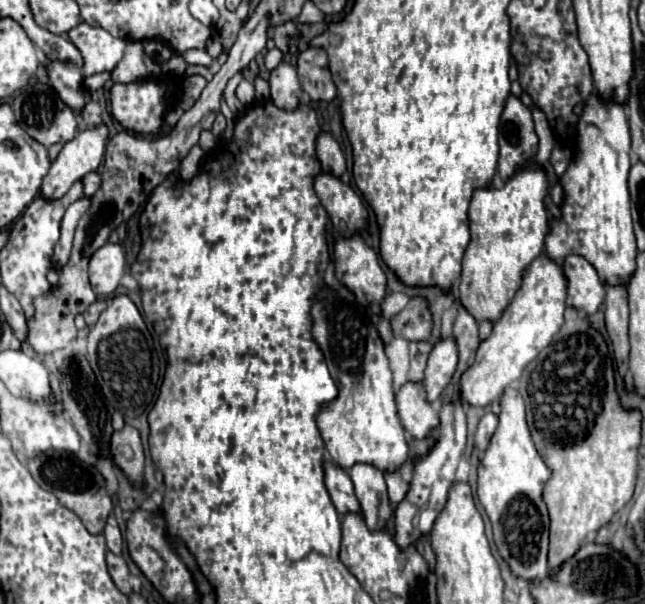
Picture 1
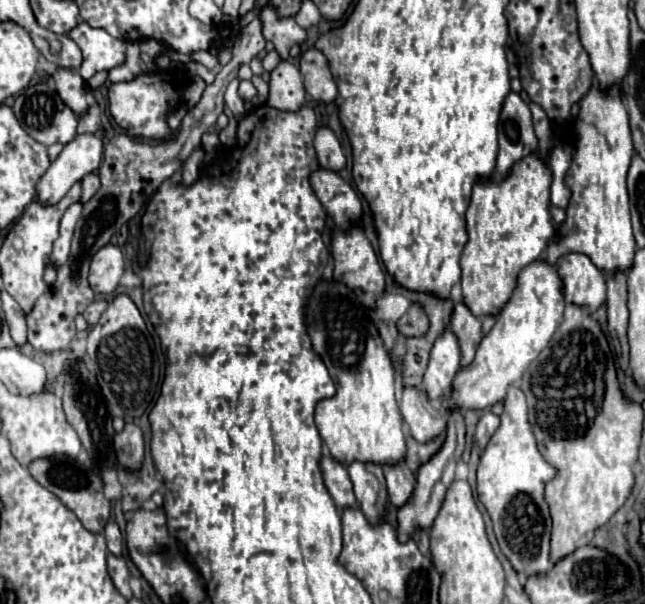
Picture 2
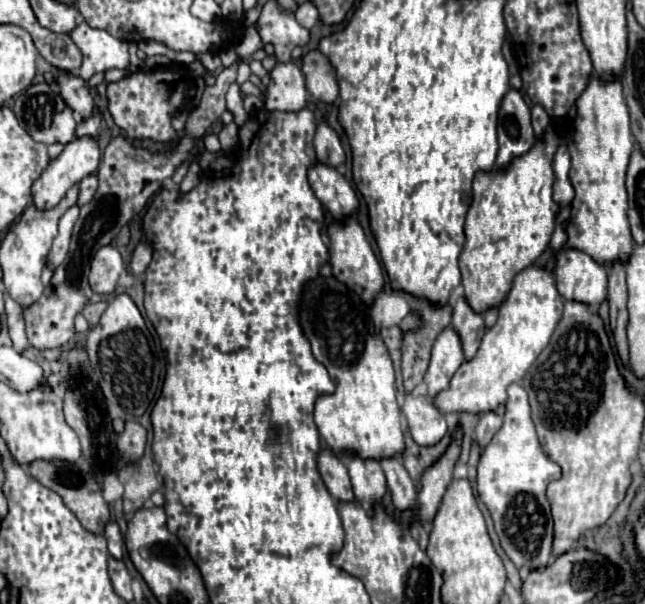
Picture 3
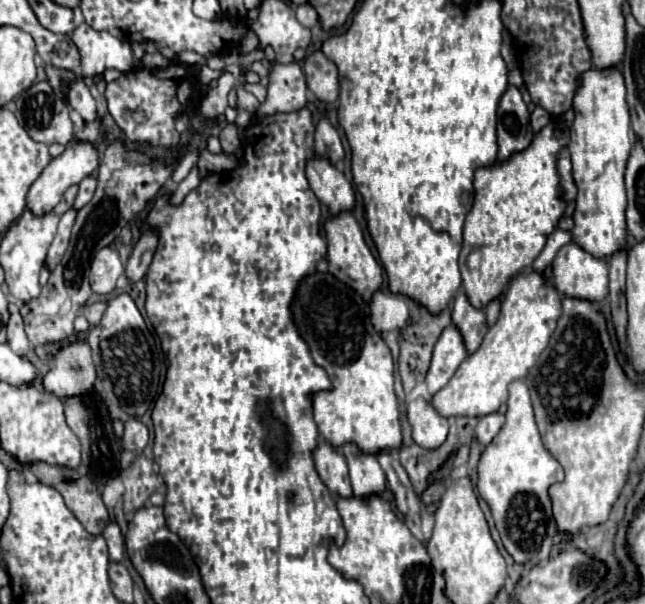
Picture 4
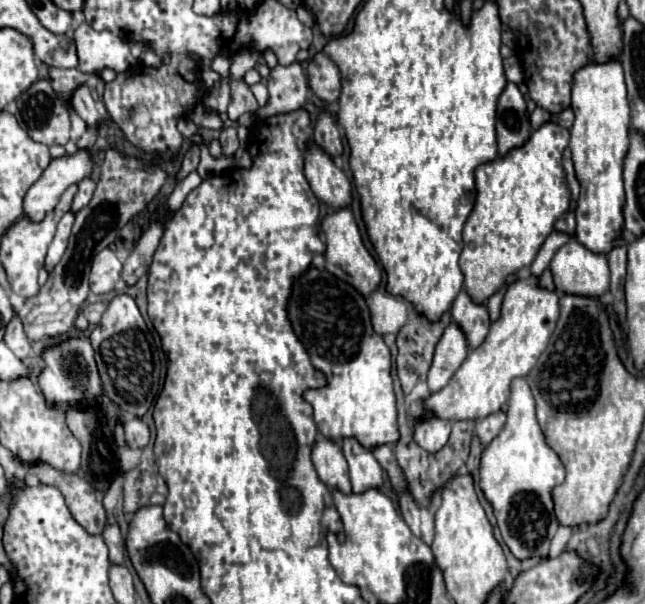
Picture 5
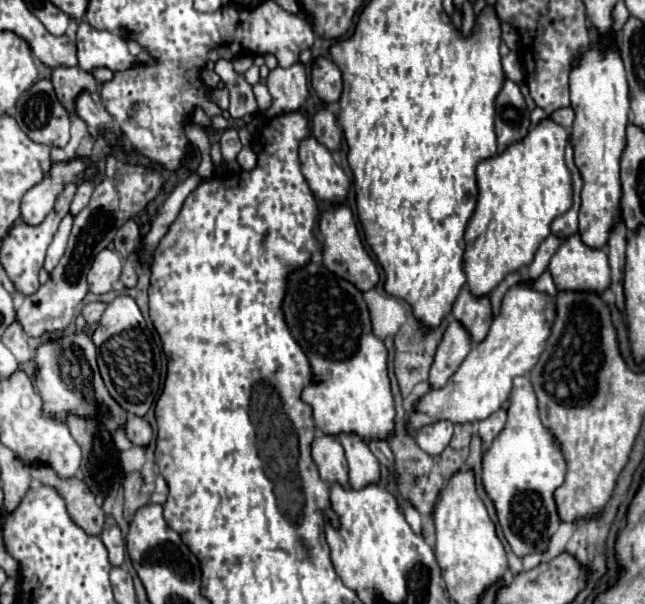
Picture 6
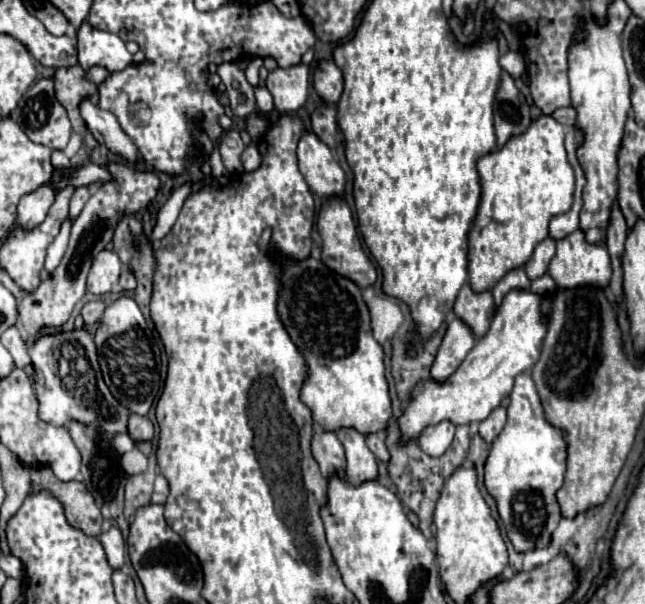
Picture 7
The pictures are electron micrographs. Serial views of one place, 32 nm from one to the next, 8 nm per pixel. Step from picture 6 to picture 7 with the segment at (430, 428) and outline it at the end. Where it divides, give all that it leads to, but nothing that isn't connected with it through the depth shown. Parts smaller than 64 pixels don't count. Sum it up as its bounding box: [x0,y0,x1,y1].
[418,422,454,456]

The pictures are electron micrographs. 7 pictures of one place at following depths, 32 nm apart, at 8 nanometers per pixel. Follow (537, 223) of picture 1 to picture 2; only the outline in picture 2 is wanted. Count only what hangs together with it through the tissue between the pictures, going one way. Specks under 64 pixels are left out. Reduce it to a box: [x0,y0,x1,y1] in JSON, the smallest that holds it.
[460,152,554,318]

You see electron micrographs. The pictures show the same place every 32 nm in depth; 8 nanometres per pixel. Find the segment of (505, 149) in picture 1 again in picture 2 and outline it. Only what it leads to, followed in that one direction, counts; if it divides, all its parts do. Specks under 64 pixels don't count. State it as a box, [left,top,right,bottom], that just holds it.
[496,92,538,178]

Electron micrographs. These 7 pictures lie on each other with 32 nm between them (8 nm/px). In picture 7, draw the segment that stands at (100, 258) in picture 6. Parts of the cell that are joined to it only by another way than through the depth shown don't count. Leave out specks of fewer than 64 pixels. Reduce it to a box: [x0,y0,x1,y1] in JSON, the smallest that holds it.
[88,250,122,296]

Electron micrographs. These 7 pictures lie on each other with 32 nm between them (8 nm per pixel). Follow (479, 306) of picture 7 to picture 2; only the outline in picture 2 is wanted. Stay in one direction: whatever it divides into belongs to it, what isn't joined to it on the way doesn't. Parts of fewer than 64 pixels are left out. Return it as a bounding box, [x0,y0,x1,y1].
[452,302,482,368]

